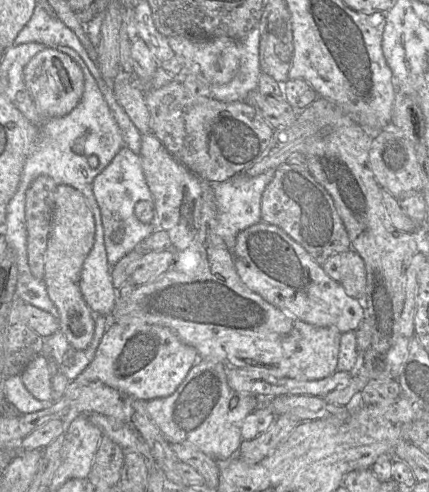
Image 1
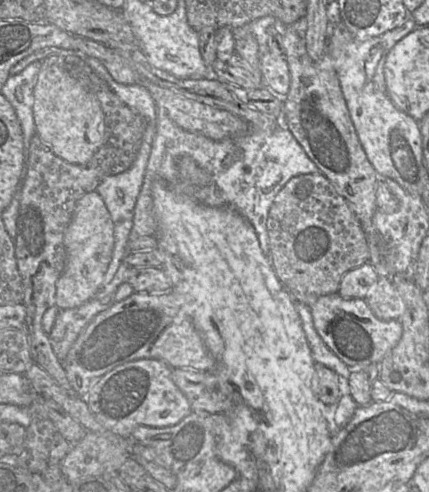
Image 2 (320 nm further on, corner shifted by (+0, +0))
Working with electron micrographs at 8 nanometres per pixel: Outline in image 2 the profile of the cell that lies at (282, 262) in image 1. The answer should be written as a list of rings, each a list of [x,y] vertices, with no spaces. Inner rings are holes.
[[[339,293],[321,296],[310,307],[314,327],[327,345],[351,371],[379,363],[399,342],[403,327],[399,320],[377,318],[366,300],[344,298]]]

